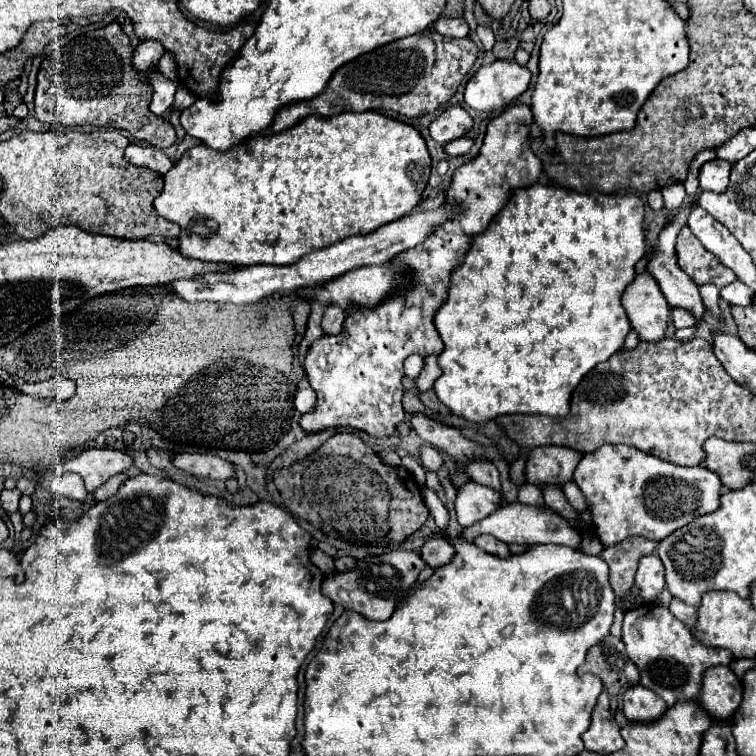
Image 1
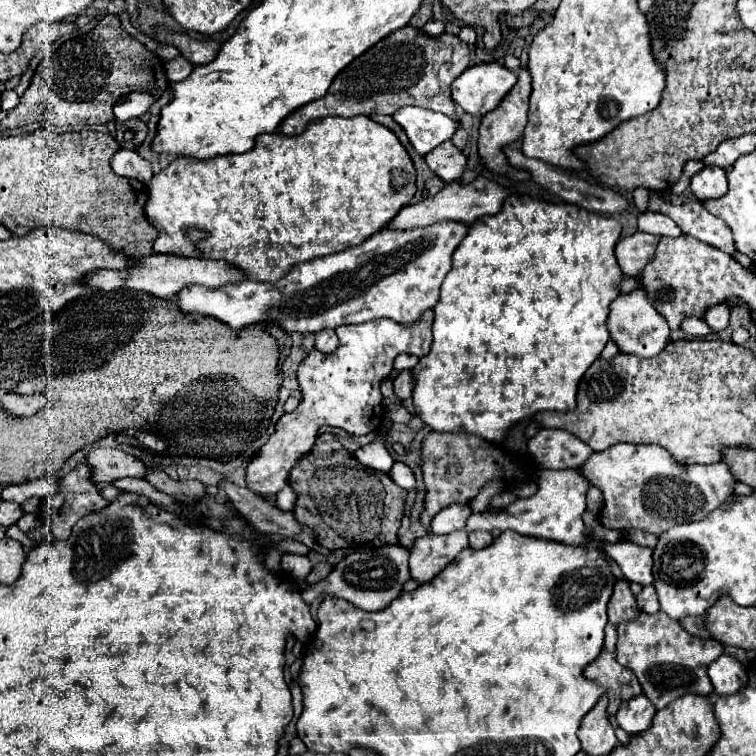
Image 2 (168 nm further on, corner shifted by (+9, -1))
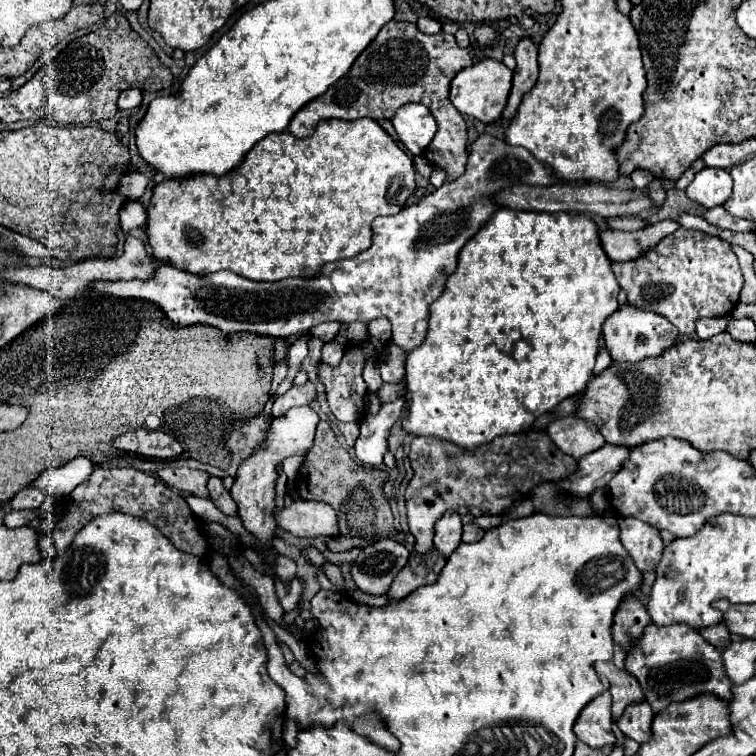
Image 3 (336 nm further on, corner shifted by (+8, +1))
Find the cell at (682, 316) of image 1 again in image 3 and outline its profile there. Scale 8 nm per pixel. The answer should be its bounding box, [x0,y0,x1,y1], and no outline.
[612,228,744,334]

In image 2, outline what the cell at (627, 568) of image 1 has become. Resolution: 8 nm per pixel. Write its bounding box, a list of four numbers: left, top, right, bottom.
[609,580,639,626]

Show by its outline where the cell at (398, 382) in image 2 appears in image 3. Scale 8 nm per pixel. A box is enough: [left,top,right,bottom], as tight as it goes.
[380,384,406,402]

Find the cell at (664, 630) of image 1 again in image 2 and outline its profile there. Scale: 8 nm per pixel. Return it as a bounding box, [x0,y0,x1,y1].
[617,612,723,710]

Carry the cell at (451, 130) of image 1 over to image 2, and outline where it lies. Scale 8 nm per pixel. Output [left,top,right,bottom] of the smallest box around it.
[391,106,457,156]

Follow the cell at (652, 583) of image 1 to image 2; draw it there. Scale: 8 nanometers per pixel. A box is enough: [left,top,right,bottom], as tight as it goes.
[605,540,653,586]

